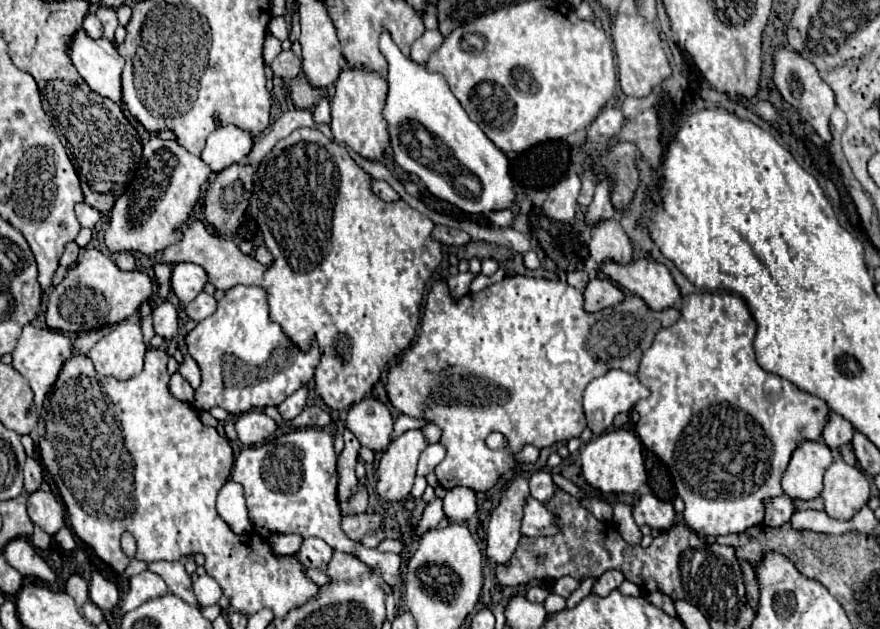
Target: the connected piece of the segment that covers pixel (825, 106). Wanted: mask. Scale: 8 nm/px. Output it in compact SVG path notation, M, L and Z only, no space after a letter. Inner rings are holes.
M778 48L774 54L774 84L780 90L782 98L816 130L816 134L824 140L824 144L830 144L832 142L830 114L836 110L836 96L832 88L820 78L814 64L804 60L798 52Z

